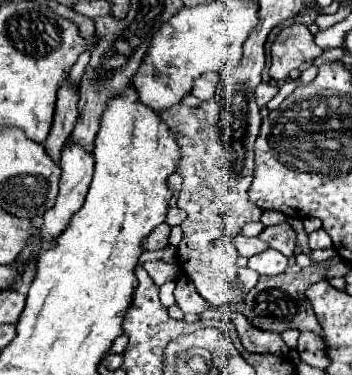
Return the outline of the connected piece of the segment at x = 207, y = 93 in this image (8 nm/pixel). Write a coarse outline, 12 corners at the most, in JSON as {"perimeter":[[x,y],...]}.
{"perimeter":[[219,72],[203,74],[193,84],[193,96],[211,100]]}

